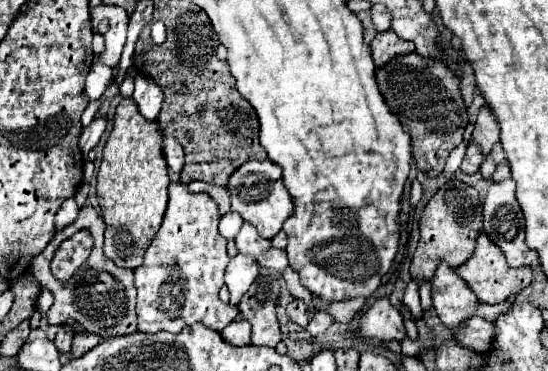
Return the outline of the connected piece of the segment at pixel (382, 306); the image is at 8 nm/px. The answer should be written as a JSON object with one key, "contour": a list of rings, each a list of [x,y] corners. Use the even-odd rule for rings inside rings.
{"contour":[[[388,297],[376,299],[374,305],[360,315],[360,335],[364,339],[378,339],[378,341],[388,339],[400,341],[406,337],[402,315],[388,301]]]}

